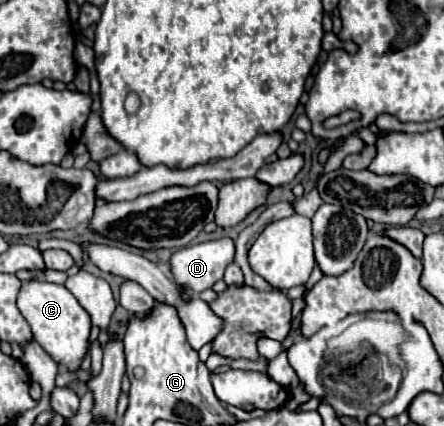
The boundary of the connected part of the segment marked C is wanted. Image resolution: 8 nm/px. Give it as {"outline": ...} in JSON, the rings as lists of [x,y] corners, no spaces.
{"outline":[[[25,281],[17,297],[17,307],[31,325],[33,339],[49,353],[49,357],[57,365],[69,371],[77,371],[89,351],[91,333],[91,317],[79,305],[79,301],[63,285],[47,281]]]}

